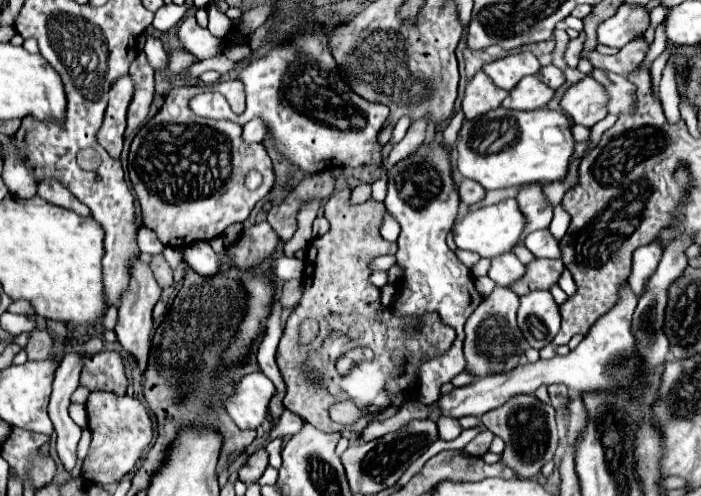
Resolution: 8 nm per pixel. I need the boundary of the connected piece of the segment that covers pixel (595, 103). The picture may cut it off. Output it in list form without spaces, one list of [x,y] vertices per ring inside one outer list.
[[[584,77],[566,89],[560,107],[570,115],[574,123],[592,127],[606,117],[606,101],[608,97],[604,93],[604,87],[592,77]]]

